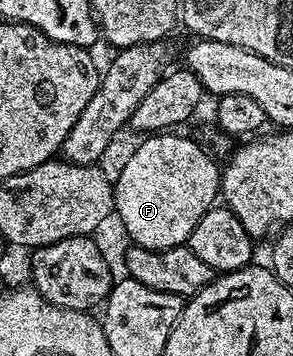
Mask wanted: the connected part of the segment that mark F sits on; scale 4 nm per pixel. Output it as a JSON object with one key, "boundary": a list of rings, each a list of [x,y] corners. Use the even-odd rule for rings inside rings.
{"boundary":[[[177,132],[154,133],[144,137],[144,140],[126,160],[119,176],[114,181],[114,211],[117,218],[120,218],[126,232],[129,234],[131,241],[136,247],[150,248],[156,252],[161,252],[164,248],[182,247],[189,239],[191,230],[198,225],[200,218],[211,207],[214,207],[218,196],[220,195],[220,167],[216,166],[214,160],[202,150],[202,148],[193,140],[179,136]]]}

